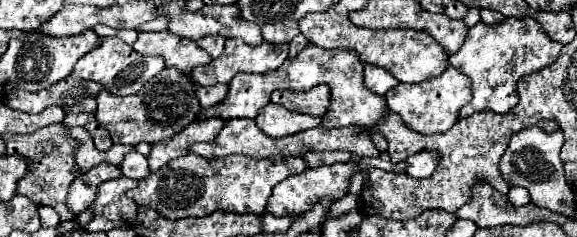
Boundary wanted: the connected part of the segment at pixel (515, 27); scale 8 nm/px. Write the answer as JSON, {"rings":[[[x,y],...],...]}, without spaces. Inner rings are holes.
{"rings":[[[509,17],[495,25],[477,23],[471,27],[461,49],[449,55],[449,63],[473,81],[473,99],[459,111],[459,117],[469,117],[475,111],[509,113],[519,101],[517,81],[551,65],[559,57],[561,47],[561,43],[553,43],[541,25],[529,17]]]}

